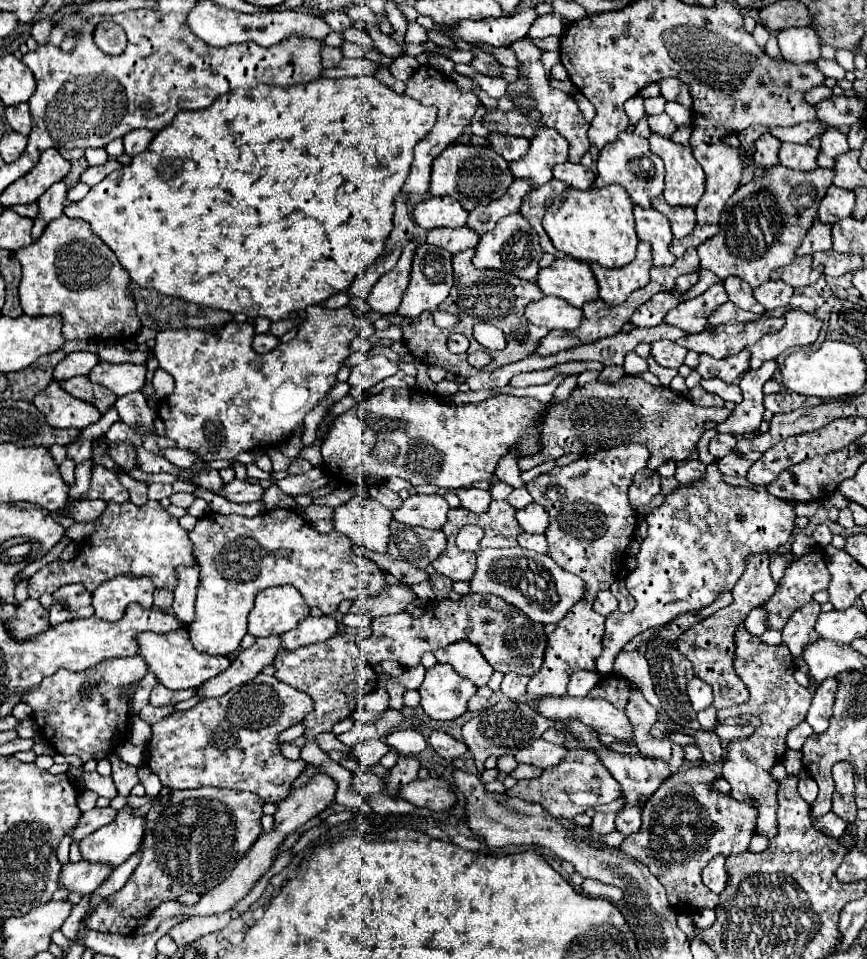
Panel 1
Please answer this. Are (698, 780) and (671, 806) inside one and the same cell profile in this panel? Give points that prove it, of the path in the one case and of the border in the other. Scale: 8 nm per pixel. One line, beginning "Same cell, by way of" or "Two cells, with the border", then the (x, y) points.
Same cell, by way of (676, 787)

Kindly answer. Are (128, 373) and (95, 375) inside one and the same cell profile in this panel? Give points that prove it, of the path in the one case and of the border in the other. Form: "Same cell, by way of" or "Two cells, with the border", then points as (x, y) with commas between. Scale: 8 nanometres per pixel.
Same cell, by way of (111, 377)

